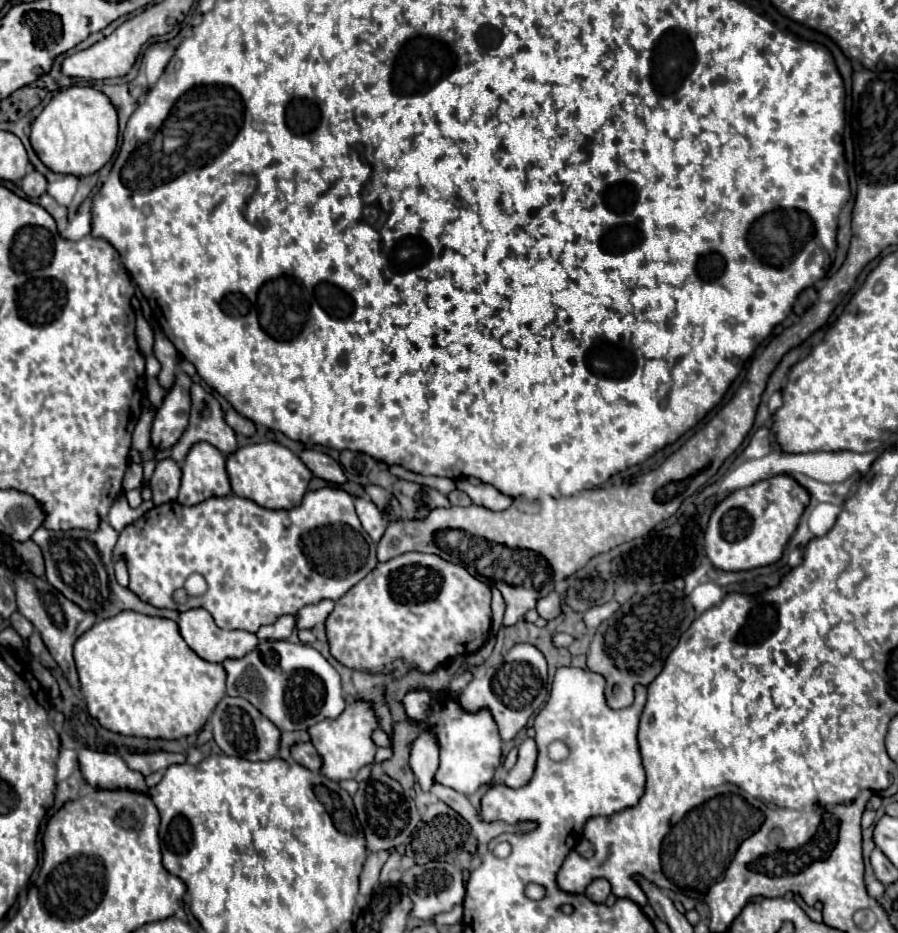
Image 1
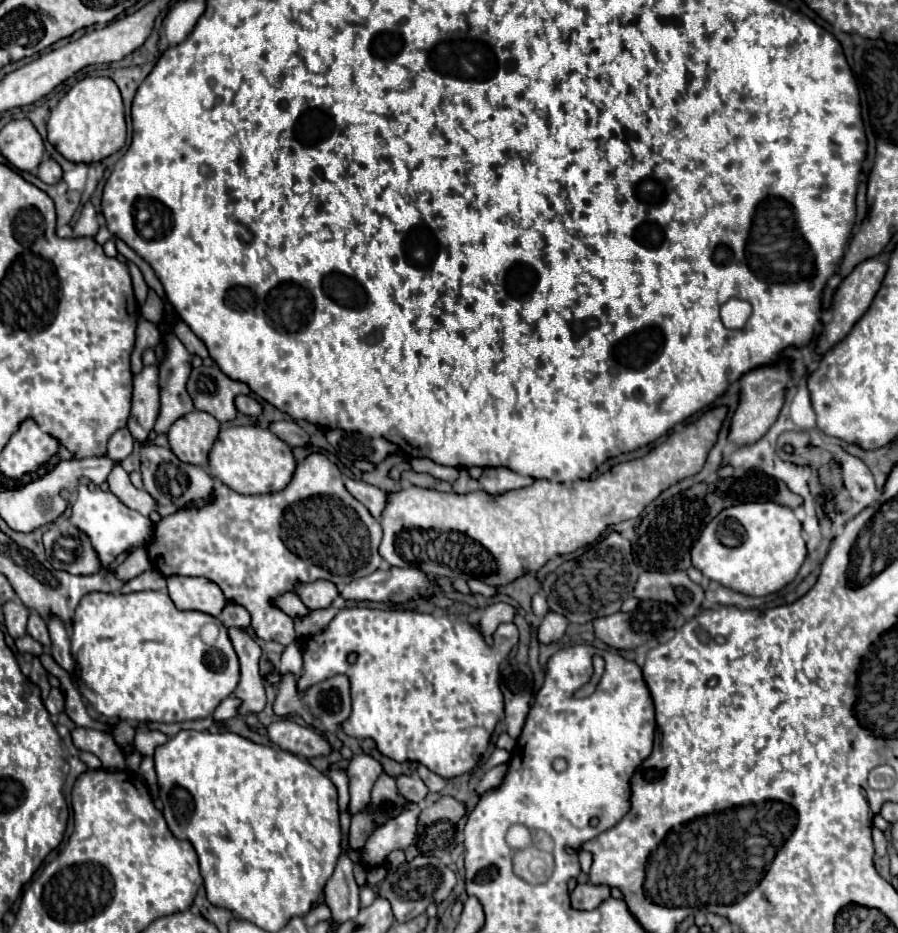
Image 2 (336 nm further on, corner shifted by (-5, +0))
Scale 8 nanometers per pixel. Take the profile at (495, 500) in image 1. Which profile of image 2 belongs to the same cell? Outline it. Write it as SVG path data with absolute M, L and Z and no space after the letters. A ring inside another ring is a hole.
M487 467L487 469L483 469L483 475L479 477L479 485L489 495L503 495L507 491L527 487L533 481L535 481L533 477L523 477L505 467Z

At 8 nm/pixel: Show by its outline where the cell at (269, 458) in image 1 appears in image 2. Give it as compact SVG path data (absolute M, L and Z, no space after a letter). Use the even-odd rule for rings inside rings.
M223 427L209 453L209 471L241 495L283 491L283 487L293 479L295 467L297 463L291 447L269 429L261 427Z

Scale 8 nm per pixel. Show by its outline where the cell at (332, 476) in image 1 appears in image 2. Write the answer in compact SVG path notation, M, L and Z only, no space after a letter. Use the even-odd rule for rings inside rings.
M277 421L269 429L279 439L283 439L289 447L307 447L307 445L311 445L311 437L295 421Z

